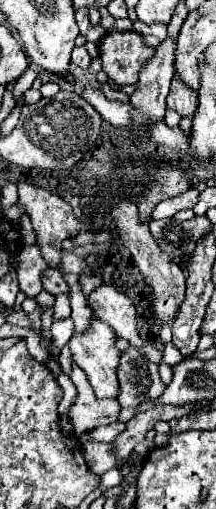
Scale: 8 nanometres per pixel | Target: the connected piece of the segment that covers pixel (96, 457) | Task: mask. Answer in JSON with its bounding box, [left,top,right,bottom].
[83,442,127,476]

